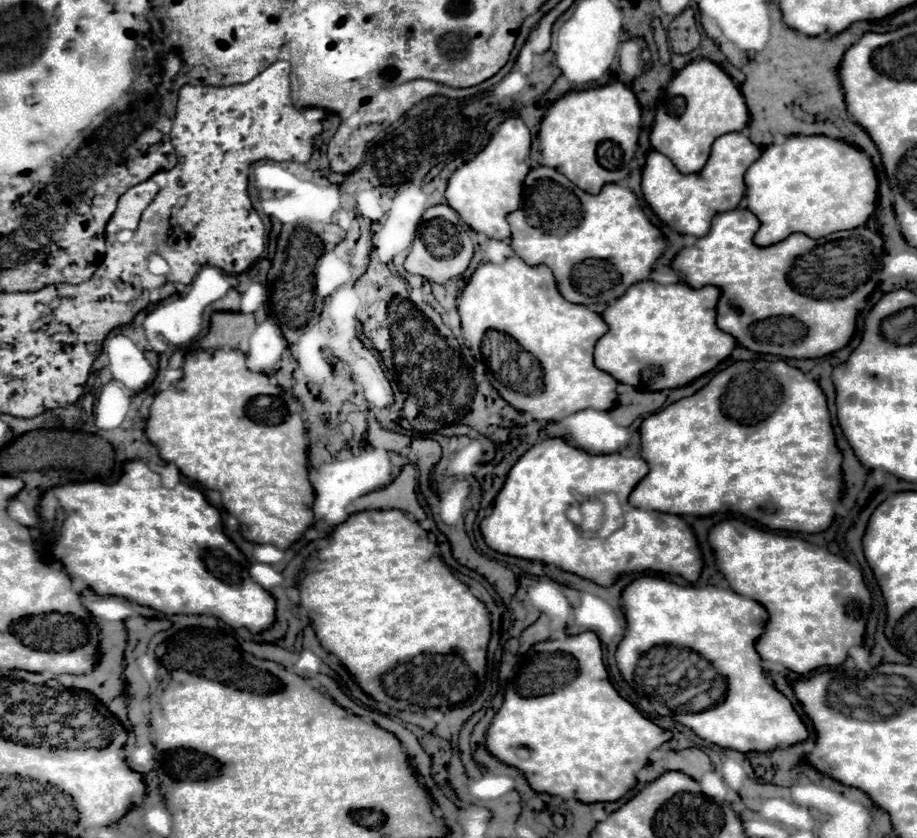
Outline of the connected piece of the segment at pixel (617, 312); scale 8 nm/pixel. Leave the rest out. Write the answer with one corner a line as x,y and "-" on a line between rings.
640,281
632,285
626,295
616,299
602,313
610,329
596,343
596,367
610,373
620,383
646,391
684,387
710,373
738,347
732,335
716,327
716,303
720,295
722,289
714,285
700,289
688,283
662,285

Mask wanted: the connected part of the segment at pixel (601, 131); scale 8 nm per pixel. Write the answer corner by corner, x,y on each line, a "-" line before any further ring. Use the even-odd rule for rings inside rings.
612,81
598,89
570,91
554,101
542,119
538,143
542,147
542,165
564,173
582,191
592,195
608,183
620,183
630,175
630,163
638,149
640,105
632,89

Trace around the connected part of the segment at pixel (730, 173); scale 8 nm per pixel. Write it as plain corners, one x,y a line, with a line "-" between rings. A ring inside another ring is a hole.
748,131
726,133
718,137
712,145
708,163
696,175
682,175
666,155
652,151
642,171
644,199
660,217
660,221
676,229
678,233
694,237
708,235
708,223
712,223
712,215
718,215
720,211
734,211
736,207
740,207
740,201
744,201
744,173
760,155
762,147
752,143

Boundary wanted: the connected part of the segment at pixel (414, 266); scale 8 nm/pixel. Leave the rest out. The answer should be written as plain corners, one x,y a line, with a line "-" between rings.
436,205
424,213
422,223
418,227
418,235
414,239
414,247
406,257
404,267
412,275
420,275
432,283
446,285
446,281
462,277
466,273
472,257
474,257
474,243
468,237
468,229
462,223
460,215
452,211
452,207
448,205

